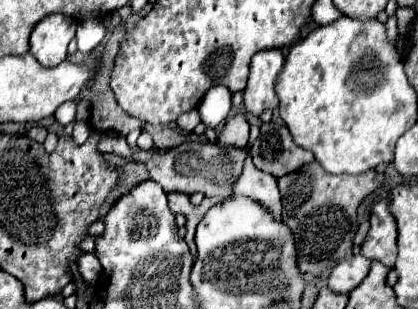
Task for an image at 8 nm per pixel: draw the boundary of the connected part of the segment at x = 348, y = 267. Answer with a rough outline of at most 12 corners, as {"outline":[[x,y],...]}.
{"outline":[[361,253],[335,265],[329,287],[351,293],[367,277],[371,261]]}

